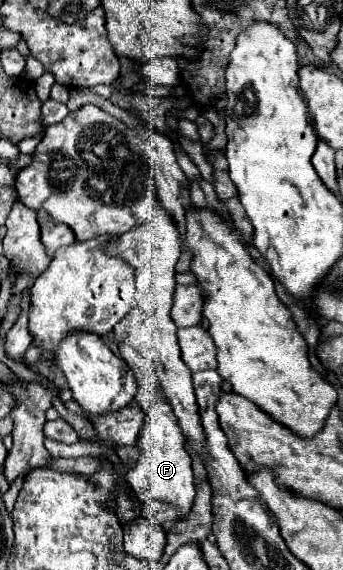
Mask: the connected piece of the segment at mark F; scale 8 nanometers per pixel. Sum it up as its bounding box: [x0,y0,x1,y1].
[126,393,196,519]

